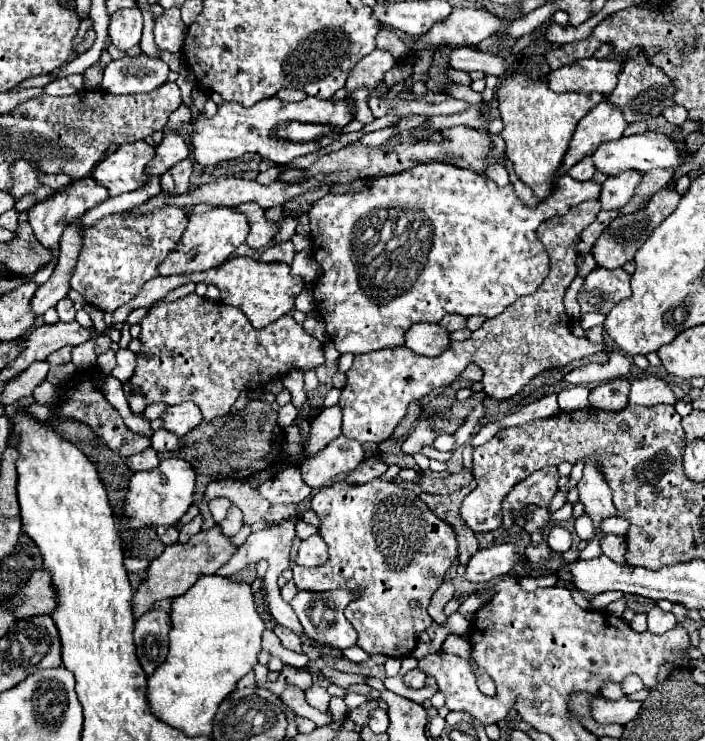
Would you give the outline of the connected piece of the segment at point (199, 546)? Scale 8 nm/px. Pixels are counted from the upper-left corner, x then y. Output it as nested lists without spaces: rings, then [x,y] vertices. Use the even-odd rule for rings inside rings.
[[[218,526],[210,528],[206,532],[198,532],[196,536],[190,538],[188,544],[166,546],[166,550],[156,560],[152,560],[140,588],[132,596],[134,618],[140,618],[142,614],[146,614],[154,606],[154,602],[158,602],[162,598],[172,600],[172,598],[184,594],[200,576],[214,574],[220,566],[224,566],[234,552],[236,552],[236,546],[230,542],[230,538],[222,536]]]

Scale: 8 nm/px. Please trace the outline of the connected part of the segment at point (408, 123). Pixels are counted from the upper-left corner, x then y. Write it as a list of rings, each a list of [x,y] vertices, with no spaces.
[[[414,114],[408,117],[402,117],[396,128],[399,133],[407,133],[408,131],[426,123],[430,117],[422,117],[422,115]]]

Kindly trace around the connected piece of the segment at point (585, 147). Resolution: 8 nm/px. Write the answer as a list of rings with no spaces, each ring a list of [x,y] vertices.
[[[600,102],[598,106],[594,106],[576,126],[568,152],[564,154],[564,164],[560,166],[558,174],[564,176],[576,162],[580,162],[586,156],[592,156],[598,144],[622,138],[626,126],[628,122],[616,106],[608,102]]]

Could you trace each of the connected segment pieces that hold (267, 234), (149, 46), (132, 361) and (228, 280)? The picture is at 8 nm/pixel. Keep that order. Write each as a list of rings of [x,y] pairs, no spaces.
[[[254,202],[248,204],[240,204],[236,206],[236,212],[244,212],[244,216],[248,216],[248,226],[250,232],[246,236],[246,244],[250,248],[266,248],[268,242],[274,238],[274,234],[278,232],[278,224],[270,222],[264,218],[264,208],[260,208]]]
[[[138,3],[136,6],[141,10],[143,16],[143,31],[142,31],[142,38],[140,41],[140,49],[143,53],[148,55],[149,57],[156,57],[160,58],[161,53],[154,42],[154,35],[153,35],[153,28],[154,28],[154,21],[150,12],[143,10]]]
[[[124,348],[124,350],[116,352],[116,368],[110,372],[110,376],[114,376],[116,380],[120,380],[124,384],[130,380],[134,368],[136,368],[136,354],[130,352],[128,348]]]
[[[236,256],[230,258],[228,262],[224,262],[218,268],[212,268],[208,272],[194,272],[190,274],[174,275],[172,278],[152,278],[142,290],[140,296],[130,300],[126,306],[120,306],[116,310],[114,316],[114,324],[124,322],[128,318],[128,314],[136,308],[150,308],[150,304],[154,304],[156,300],[164,298],[170,290],[174,290],[180,284],[189,282],[204,282],[204,284],[216,284],[220,288],[220,302],[230,304],[230,306],[238,306],[246,318],[250,320],[250,324],[254,328],[264,328],[268,324],[272,324],[274,320],[278,320],[280,316],[288,314],[294,306],[294,298],[300,294],[300,290],[304,288],[304,280],[300,276],[292,276],[288,264],[280,264],[280,262],[272,262],[272,264],[264,264],[252,258],[244,258],[244,256]]]

